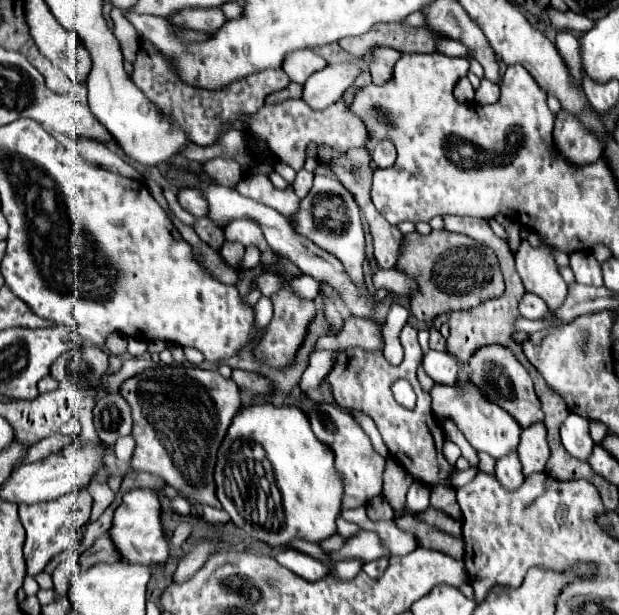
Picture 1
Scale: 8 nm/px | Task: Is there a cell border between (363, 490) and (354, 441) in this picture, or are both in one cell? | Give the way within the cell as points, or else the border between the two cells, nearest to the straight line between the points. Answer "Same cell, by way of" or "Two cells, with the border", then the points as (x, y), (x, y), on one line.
Same cell, by way of (358, 465)

